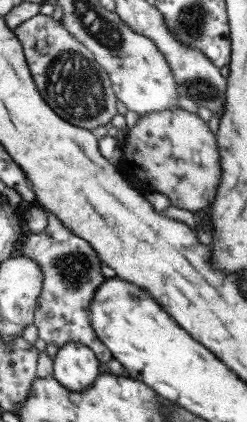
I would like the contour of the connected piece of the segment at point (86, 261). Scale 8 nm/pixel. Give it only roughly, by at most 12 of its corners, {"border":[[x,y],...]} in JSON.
{"border":[[51,212],[18,251],[46,277],[34,321],[58,348],[113,352],[90,316],[107,279],[95,248]]}

